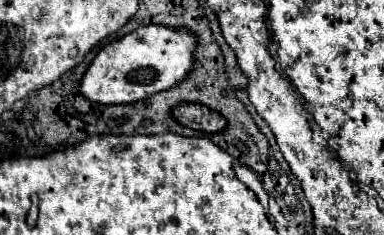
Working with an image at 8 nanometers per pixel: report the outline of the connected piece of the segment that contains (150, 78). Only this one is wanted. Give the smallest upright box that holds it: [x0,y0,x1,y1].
[78,25,196,105]

